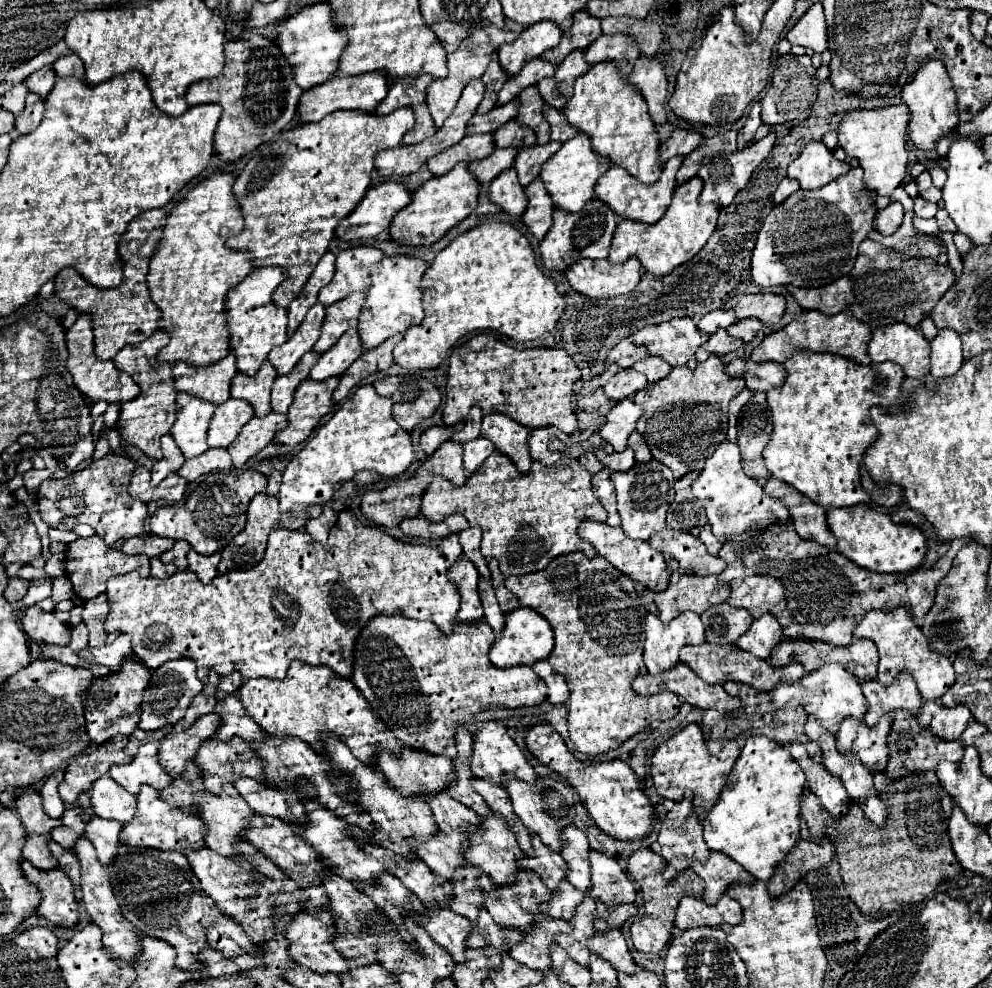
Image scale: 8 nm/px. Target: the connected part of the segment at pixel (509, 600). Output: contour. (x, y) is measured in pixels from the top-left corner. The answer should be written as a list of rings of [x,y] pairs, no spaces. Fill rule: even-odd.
[[[500,581],[500,583],[494,583],[494,591],[496,591],[498,603],[500,603],[500,607],[502,607],[504,613],[508,613],[508,611],[512,611],[512,609],[518,607],[518,599],[516,599],[516,595],[512,595],[512,591],[508,591],[506,585],[504,585],[502,581]]]

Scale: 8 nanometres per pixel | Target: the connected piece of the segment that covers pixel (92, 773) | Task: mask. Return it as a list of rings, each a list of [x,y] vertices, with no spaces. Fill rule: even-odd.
[[[112,737],[106,743],[98,745],[92,753],[76,755],[64,773],[64,781],[58,787],[58,793],[64,803],[76,805],[78,793],[90,791],[92,783],[108,773],[110,765],[114,763],[128,763],[130,757],[124,753],[124,747],[128,743],[128,737]]]

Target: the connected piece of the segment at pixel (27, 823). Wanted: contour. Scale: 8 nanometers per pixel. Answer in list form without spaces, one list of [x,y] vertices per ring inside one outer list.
[[[28,789],[22,795],[16,797],[16,815],[20,815],[20,821],[24,829],[28,831],[22,855],[28,859],[34,867],[40,869],[52,869],[58,867],[58,861],[50,855],[46,843],[50,839],[50,829],[58,827],[62,821],[52,819],[42,811],[42,799],[36,791]]]

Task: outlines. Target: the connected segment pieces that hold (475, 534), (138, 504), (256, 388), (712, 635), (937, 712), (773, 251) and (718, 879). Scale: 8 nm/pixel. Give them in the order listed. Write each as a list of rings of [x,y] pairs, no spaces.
[[[470,525],[468,529],[460,531],[458,537],[460,537],[462,549],[464,549],[464,557],[468,557],[468,559],[476,565],[478,573],[480,573],[484,579],[490,579],[490,569],[488,569],[488,565],[486,565],[484,555],[480,553],[480,539],[482,539],[480,527],[472,527],[472,525]]]
[[[114,453],[94,461],[88,469],[76,471],[66,479],[46,479],[38,489],[40,517],[56,529],[72,529],[76,523],[90,525],[108,545],[118,539],[128,539],[144,533],[144,519],[148,515],[146,503],[130,497],[128,485],[134,475],[134,461]]]
[[[264,361],[256,375],[236,373],[236,377],[232,379],[230,395],[248,401],[254,407],[254,413],[258,417],[264,417],[270,413],[270,389],[276,377],[276,369],[268,361]]]
[[[718,603],[700,615],[706,627],[706,641],[716,645],[730,645],[748,631],[752,623],[752,615],[748,609],[732,607],[728,603]]]
[[[924,701],[920,715],[916,715],[922,727],[928,727],[934,735],[944,739],[958,739],[966,729],[972,713],[966,705],[944,707],[938,701]]]
[[[862,167],[850,169],[846,175],[834,179],[822,189],[816,191],[798,189],[784,203],[772,207],[772,211],[764,219],[762,229],[758,231],[750,265],[752,283],[756,283],[758,287],[788,285],[788,283],[792,283],[794,287],[828,285],[852,271],[858,255],[858,243],[864,237],[876,239],[890,251],[898,251],[906,257],[912,257],[912,251],[918,245],[920,253],[928,251],[932,253],[930,257],[938,259],[940,251],[944,249],[944,241],[938,235],[918,237],[912,223],[914,199],[904,189],[896,189],[890,199],[900,201],[904,205],[904,221],[894,235],[882,235],[880,231],[874,229],[874,217],[878,213],[874,205],[876,193],[866,191],[862,181]]]
[[[712,851],[706,863],[692,863],[692,871],[706,883],[702,895],[706,903],[716,903],[730,883],[748,883],[754,879],[752,875],[748,875],[748,871],[744,871],[744,867],[740,867],[720,851]]]

